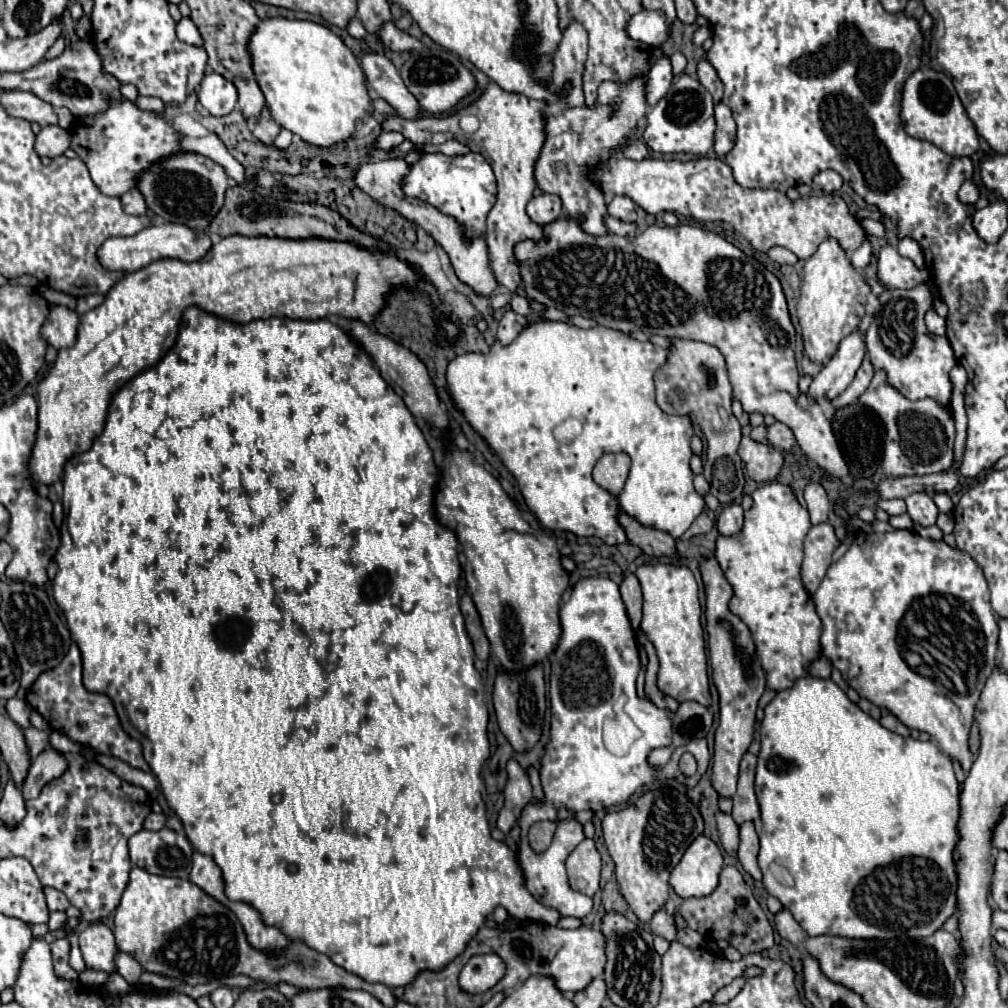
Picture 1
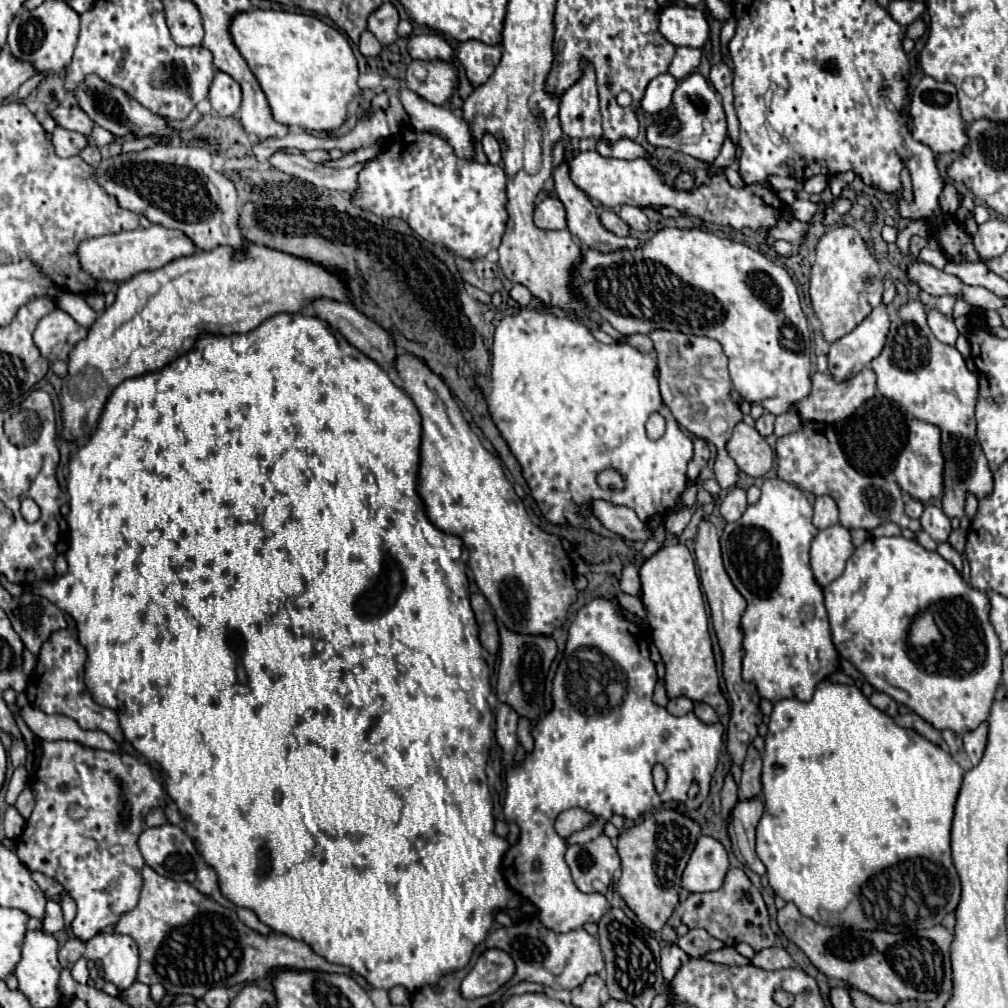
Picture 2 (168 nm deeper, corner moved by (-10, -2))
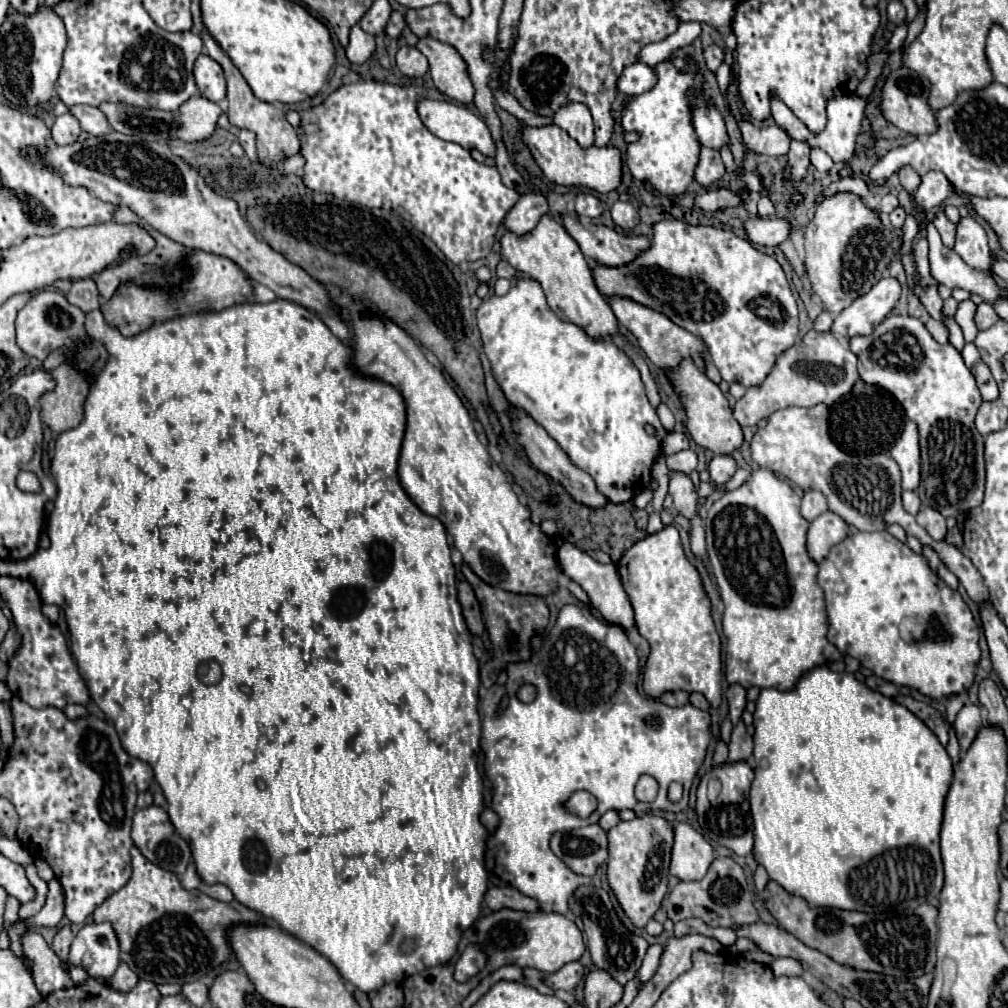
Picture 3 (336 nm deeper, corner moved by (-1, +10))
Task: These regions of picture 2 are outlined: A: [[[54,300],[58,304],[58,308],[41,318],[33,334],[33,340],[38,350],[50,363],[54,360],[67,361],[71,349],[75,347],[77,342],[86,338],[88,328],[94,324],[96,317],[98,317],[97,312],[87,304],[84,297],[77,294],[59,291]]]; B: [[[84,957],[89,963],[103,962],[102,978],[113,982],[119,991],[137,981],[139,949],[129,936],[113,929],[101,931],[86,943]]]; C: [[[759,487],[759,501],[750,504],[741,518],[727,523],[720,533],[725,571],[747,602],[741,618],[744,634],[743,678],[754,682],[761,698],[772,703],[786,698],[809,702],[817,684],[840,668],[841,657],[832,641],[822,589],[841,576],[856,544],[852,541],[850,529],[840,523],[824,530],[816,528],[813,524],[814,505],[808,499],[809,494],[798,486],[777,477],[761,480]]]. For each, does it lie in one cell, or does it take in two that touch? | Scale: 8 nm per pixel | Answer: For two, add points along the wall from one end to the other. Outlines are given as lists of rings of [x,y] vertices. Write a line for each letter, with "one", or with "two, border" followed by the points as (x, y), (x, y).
A: two, border (58, 307), (66, 311), (87, 329)
B: one
C: two, border (819, 530), (809, 547), (809, 562), (813, 577), (821, 589)

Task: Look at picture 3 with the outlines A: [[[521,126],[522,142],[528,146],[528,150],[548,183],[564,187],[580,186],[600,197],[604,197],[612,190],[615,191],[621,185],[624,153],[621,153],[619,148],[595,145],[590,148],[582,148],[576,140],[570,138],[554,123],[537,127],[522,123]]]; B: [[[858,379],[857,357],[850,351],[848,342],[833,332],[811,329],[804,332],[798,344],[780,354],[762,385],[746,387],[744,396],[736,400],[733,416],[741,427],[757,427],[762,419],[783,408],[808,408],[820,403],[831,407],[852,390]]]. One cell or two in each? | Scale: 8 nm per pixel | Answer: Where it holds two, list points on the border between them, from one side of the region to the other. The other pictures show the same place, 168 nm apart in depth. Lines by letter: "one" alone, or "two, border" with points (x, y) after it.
A: one
B: one

